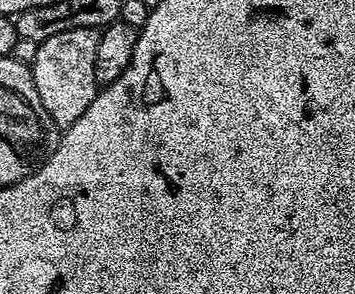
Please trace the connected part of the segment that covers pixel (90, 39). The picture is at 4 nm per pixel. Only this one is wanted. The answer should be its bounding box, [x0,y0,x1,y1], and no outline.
[29,29,99,129]

